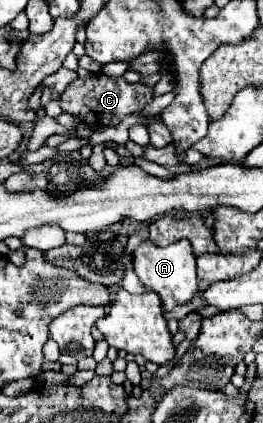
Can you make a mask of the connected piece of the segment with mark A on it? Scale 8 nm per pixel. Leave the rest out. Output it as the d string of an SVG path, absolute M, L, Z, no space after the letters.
M145 240L133 252L133 264L135 264L135 274L139 276L145 290L157 292L167 312L173 310L173 306L189 302L193 294L197 292L197 266L195 266L195 256L191 250L191 242L187 240L179 240L165 248L159 248L151 240Z

